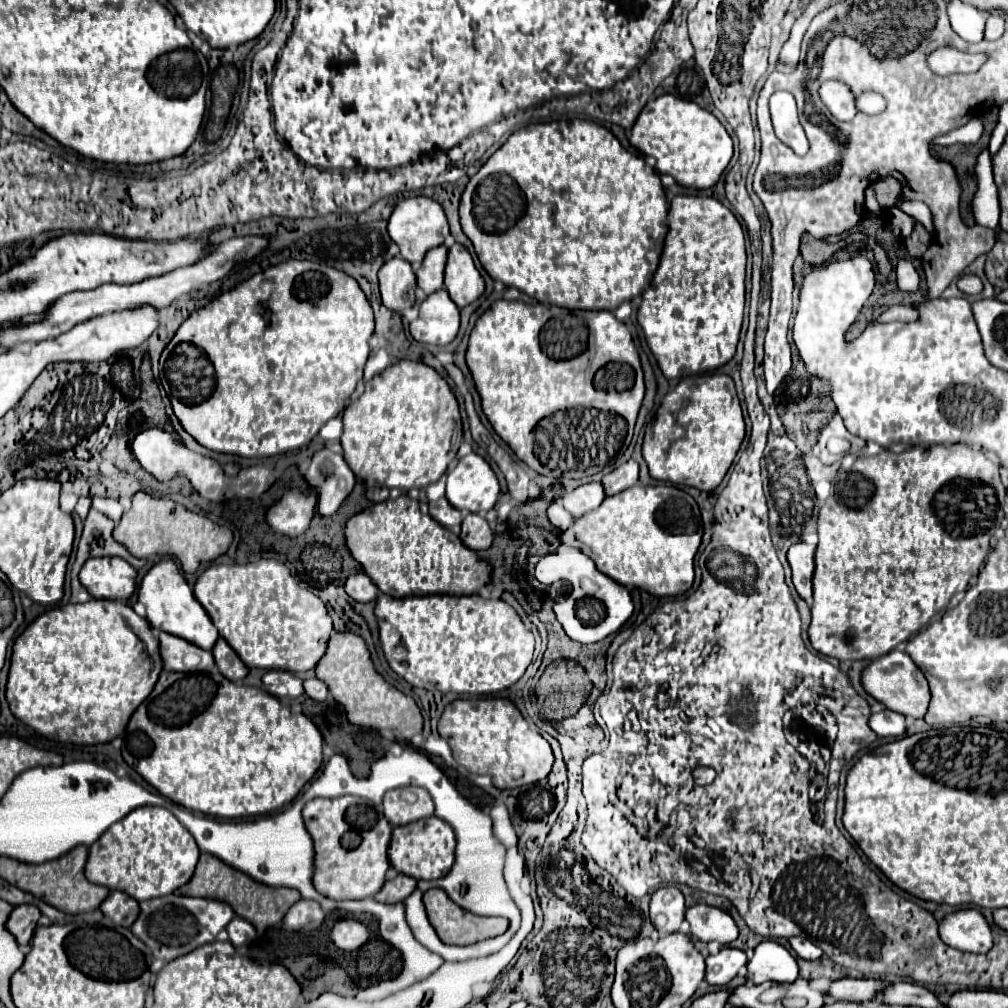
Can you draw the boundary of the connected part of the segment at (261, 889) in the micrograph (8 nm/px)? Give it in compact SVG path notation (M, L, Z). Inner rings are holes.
M201 854L193 878L189 880L189 884L181 886L177 890L177 894L201 896L201 898L213 898L213 900L227 902L227 904L231 904L231 908L235 910L237 916L249 920L259 932L277 926L281 922L281 918L285 916L285 912L301 898L301 894L293 888L273 888L263 882L257 882L251 876L247 876L245 872L225 864L223 860L219 860L213 854Z

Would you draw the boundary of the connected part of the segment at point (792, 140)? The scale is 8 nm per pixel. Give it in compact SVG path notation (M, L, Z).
M773 94L769 100L771 108L771 118L773 118L773 128L777 138L787 144L793 152L803 156L809 150L807 136L803 132L803 126L799 124L793 96L791 94Z

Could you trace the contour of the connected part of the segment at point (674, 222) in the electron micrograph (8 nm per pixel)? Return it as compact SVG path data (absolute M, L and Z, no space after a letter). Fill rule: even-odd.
M675 196L669 202L667 226L669 232L665 238L665 250L661 254L661 264L651 280L651 286L643 292L637 320L665 378L679 378L683 374L697 374L703 370L719 368L735 356L743 324L747 256L739 220L715 198Z

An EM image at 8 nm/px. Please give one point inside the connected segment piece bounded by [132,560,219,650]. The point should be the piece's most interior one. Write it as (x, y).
(166, 600)

